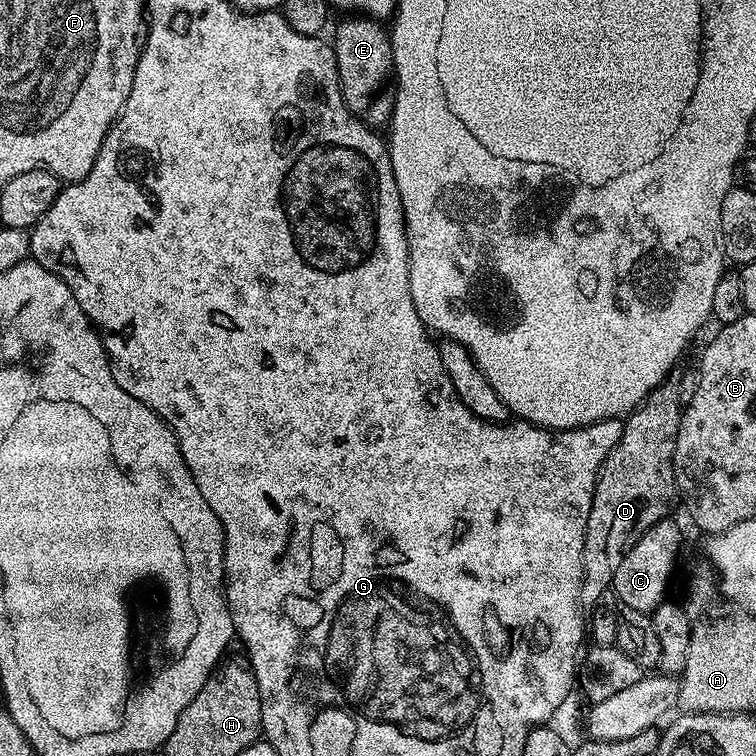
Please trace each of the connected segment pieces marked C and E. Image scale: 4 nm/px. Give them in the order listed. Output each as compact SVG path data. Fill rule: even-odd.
M675 519L660 520L634 546L624 553L622 566L614 574L610 585L611 591L621 600L624 608L651 614L659 604L665 603L668 583L672 580L672 571L676 568L676 559L680 556L680 547L684 544L684 536L674 522Z
M344 18L336 28L332 44L336 55L338 78L346 106L369 126L387 125L394 110L394 73L392 70L392 41L385 25L371 18Z

